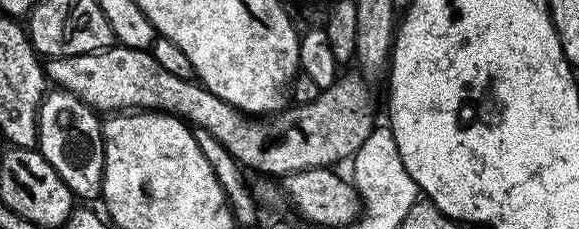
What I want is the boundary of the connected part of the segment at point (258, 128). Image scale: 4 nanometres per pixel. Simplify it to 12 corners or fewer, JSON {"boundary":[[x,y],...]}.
{"boundary":[[153,52],[51,57],[99,114],[157,111],[270,179],[349,162],[376,127],[361,75],[265,119]]}

